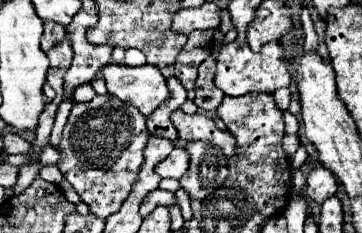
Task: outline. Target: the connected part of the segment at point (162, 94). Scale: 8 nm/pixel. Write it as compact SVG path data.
M109 63L101 71L109 93L119 97L123 103L135 105L143 115L151 115L171 97L167 79L155 65L127 67Z

